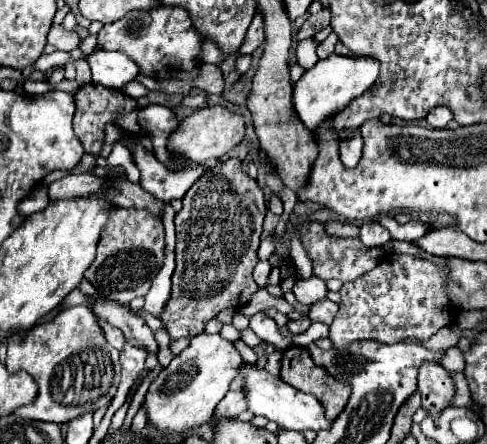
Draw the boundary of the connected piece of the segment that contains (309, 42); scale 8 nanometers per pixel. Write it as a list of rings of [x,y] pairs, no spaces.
[[[305,39],[305,41],[299,41],[297,49],[295,49],[295,57],[297,57],[297,63],[301,67],[313,67],[319,57],[317,57],[317,41],[315,39]]]

